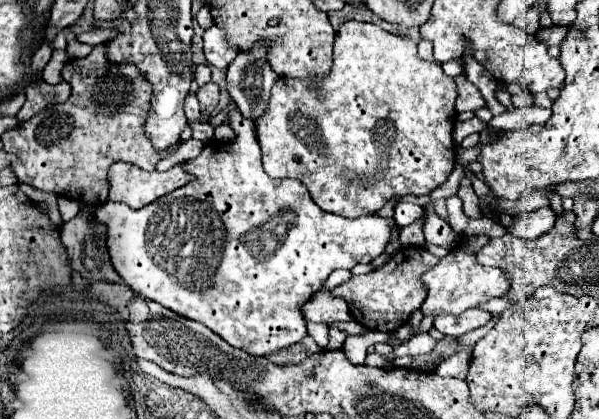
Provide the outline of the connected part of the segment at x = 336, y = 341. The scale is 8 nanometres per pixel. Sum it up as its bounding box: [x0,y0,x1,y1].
[323,327,346,351]

